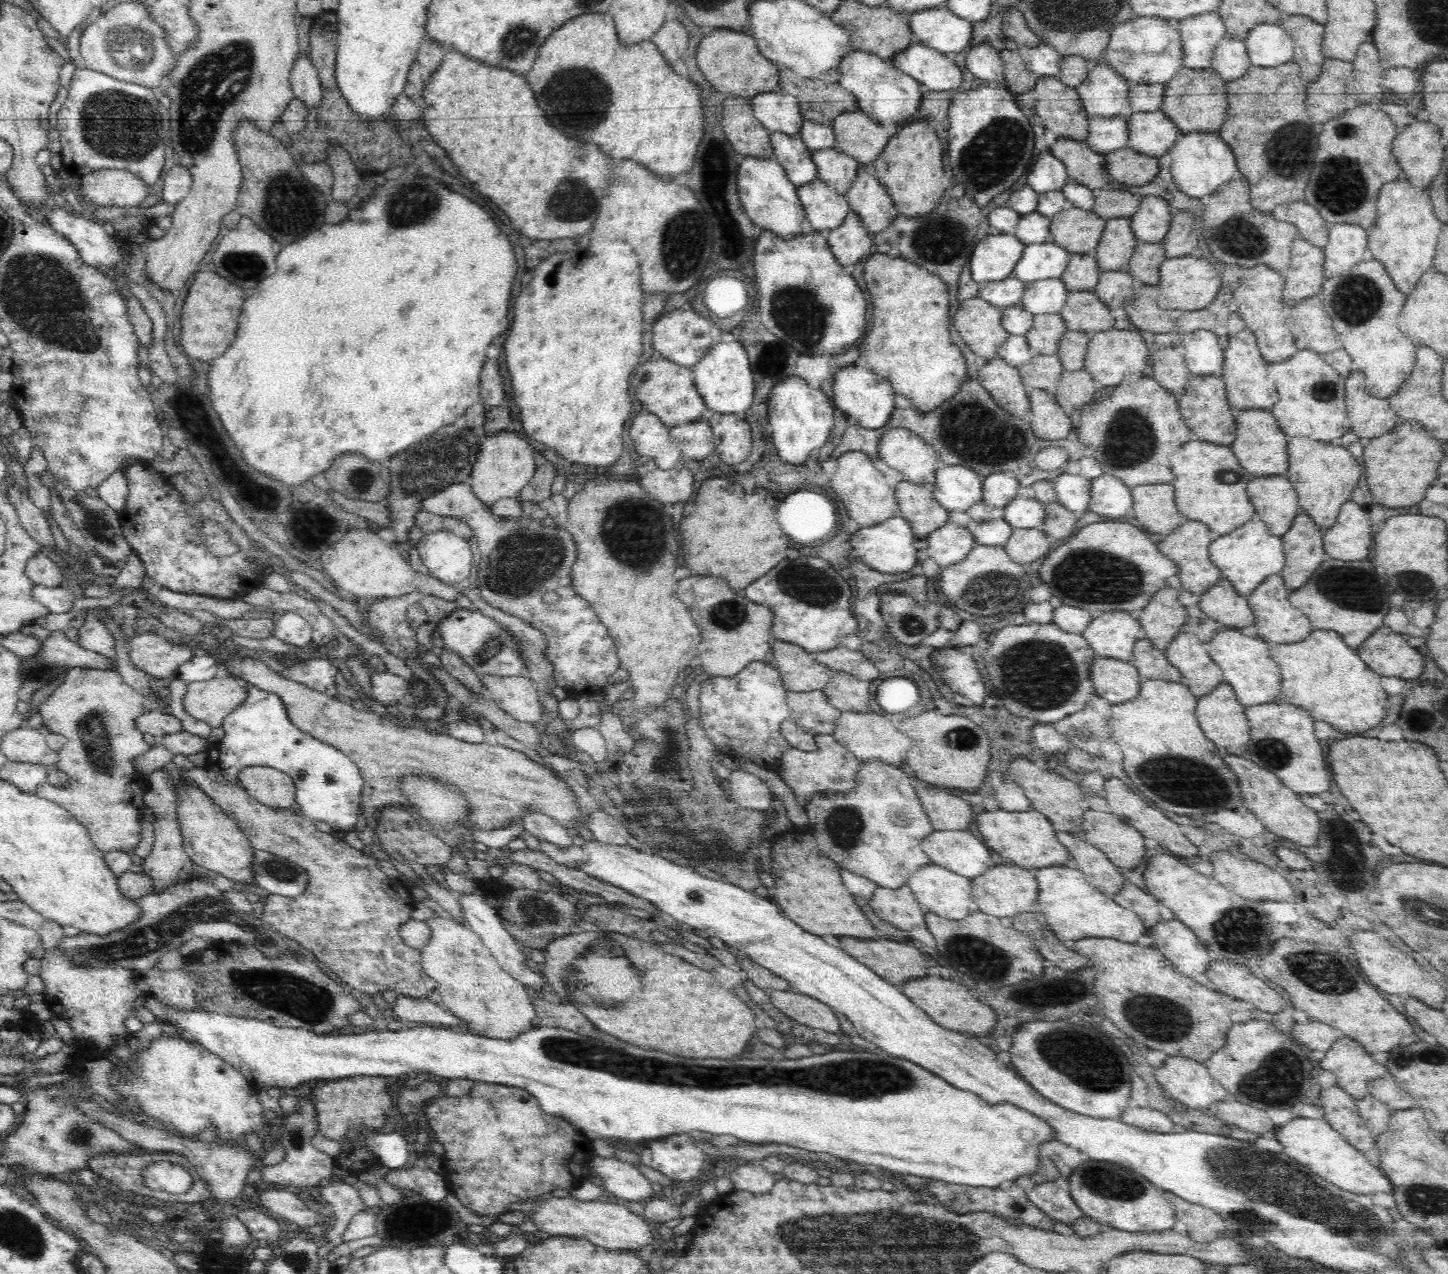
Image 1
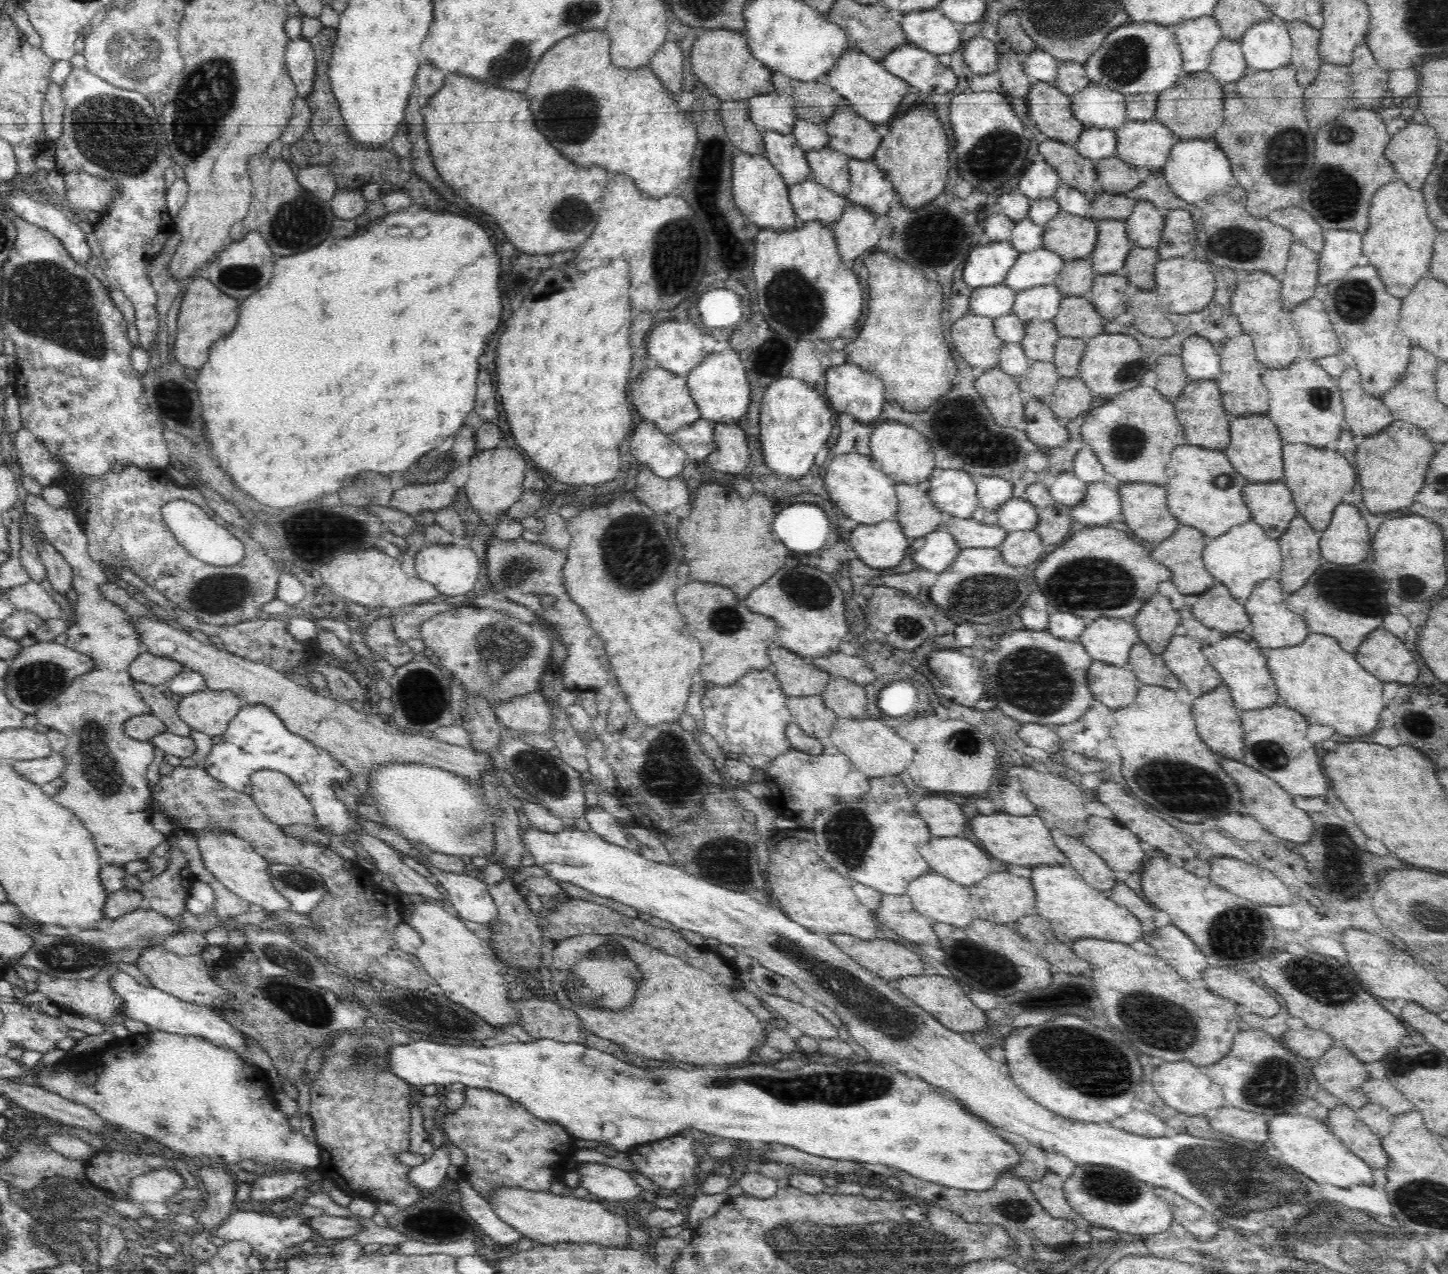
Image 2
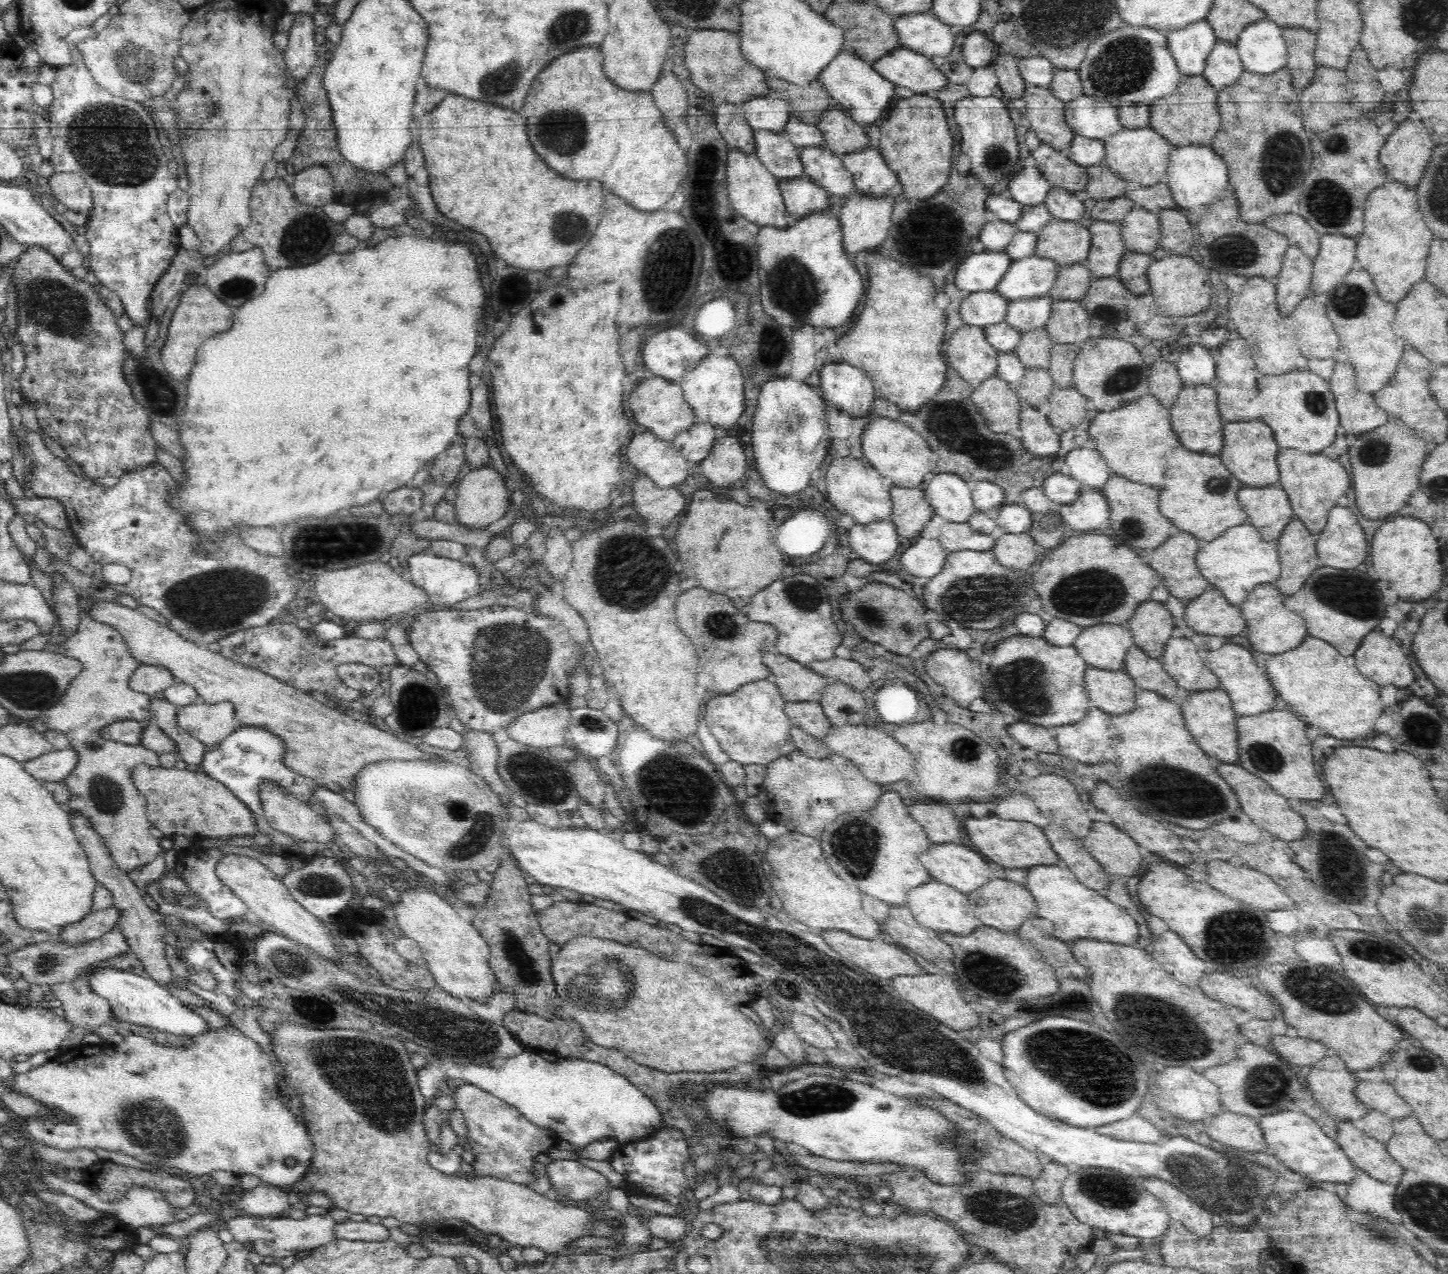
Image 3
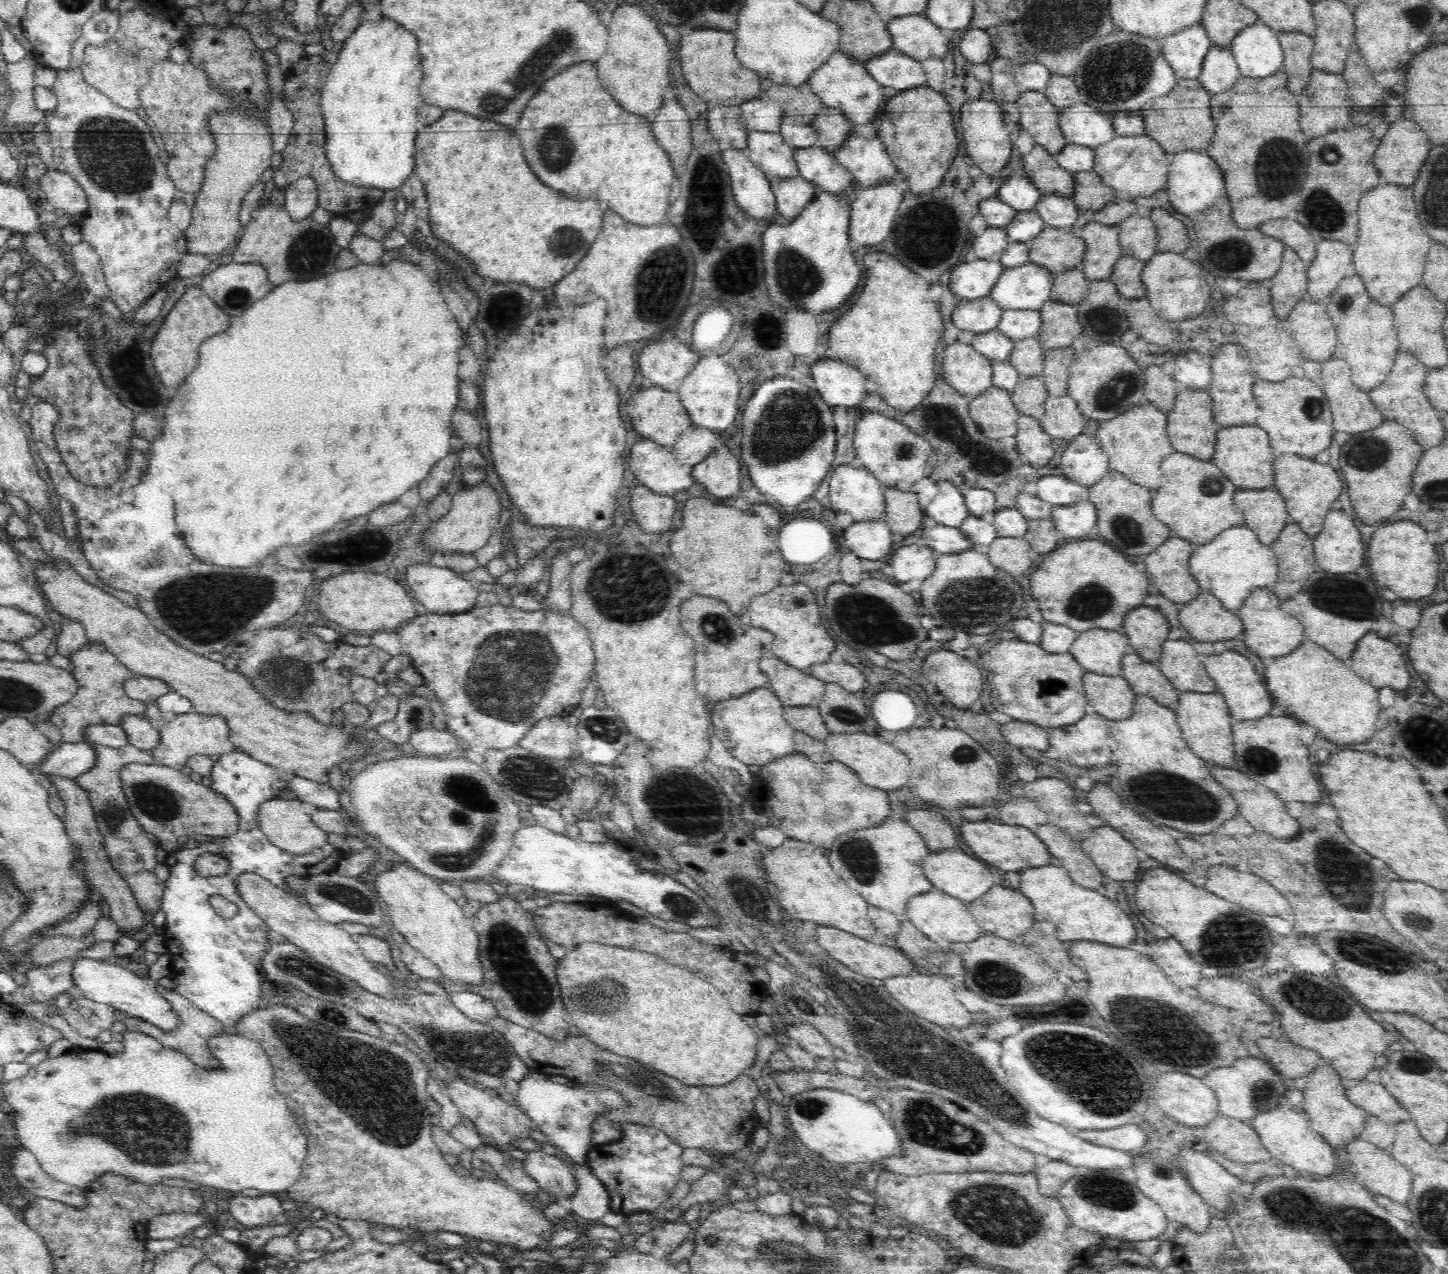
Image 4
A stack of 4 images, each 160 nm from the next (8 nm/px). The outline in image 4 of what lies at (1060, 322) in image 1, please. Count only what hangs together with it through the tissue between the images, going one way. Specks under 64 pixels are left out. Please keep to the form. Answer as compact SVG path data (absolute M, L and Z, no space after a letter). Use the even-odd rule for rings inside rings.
M1036 336L1015 341L1007 361L1023 378L1040 376L1044 366L1045 350Z

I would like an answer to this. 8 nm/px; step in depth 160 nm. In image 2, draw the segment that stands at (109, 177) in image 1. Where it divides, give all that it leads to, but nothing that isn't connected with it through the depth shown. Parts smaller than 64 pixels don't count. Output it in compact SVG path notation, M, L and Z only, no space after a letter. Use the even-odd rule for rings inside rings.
M70 172L64 175L66 182L66 206L76 210L76 216L90 210L103 211L112 204L118 192L116 182L104 181L84 172Z

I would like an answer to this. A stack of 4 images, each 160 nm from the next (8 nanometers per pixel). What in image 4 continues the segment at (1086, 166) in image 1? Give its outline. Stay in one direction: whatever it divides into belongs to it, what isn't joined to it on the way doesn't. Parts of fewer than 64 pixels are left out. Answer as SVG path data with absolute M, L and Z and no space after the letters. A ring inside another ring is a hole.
M1034 145L1029 153L1022 158L1021 167L1024 167L1026 177L1043 194L1053 193L1072 197L1074 192L1074 173L1066 171L1056 163L1054 155L1043 146Z

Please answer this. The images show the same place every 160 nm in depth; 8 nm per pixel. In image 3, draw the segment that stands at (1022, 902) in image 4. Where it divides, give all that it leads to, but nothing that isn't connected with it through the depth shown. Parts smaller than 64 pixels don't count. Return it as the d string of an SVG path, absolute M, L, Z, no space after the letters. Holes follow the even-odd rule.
M992 879L967 897L976 918L1006 933L1017 932L1036 908L1035 898L1025 885L1010 880Z

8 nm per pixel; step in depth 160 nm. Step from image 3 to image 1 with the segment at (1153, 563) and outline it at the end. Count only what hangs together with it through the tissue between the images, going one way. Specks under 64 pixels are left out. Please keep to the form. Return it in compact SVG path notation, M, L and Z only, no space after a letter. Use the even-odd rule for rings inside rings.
M1188 520L1188 522L1168 533L1167 537L1157 544L1158 550L1179 566L1178 576L1184 590L1201 594L1222 579L1222 573L1209 559L1209 546L1219 536L1220 534L1210 530L1203 522Z

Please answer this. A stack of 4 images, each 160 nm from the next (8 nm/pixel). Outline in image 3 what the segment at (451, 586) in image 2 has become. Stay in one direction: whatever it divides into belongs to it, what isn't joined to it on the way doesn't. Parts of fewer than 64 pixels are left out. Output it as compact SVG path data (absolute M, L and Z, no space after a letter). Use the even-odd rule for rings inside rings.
M425 553L413 554L407 560L408 572L410 572L411 581L416 586L423 588L428 595L428 601L435 604L437 608L447 608L462 602L472 595L482 591L482 586L478 583L479 574L474 565L463 563L462 560L452 560L451 558L442 558L441 556L428 555Z

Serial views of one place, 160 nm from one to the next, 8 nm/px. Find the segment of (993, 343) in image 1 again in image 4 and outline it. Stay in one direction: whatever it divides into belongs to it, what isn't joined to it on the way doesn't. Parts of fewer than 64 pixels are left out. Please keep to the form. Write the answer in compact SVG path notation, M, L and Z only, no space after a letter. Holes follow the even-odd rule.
M956 340L944 347L943 352L941 375L956 392L972 399L993 386L993 361L976 352L971 345Z

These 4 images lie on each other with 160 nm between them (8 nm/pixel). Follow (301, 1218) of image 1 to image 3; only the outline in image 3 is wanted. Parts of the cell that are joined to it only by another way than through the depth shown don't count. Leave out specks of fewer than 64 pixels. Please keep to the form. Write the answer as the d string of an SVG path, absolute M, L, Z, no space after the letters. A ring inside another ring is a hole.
M350 1217L334 1226L336 1238L352 1241L382 1242L390 1238L387 1227L381 1223L373 1224L362 1218Z

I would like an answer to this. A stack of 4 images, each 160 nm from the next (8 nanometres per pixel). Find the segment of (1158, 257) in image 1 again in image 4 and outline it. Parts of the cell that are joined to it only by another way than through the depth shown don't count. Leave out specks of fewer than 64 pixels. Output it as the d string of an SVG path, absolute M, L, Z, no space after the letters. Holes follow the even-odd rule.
M1121 255L1108 278L1116 285L1120 297L1128 300L1147 297L1147 289L1141 281L1144 265L1145 261L1133 256Z

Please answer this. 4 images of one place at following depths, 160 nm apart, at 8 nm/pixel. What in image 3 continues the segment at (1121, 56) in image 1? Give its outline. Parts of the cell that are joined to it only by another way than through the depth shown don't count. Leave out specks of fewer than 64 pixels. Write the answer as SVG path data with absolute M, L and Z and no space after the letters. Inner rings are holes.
M1122 21L1112 32L1097 38L1088 47L1086 56L1077 68L1081 78L1083 94L1103 100L1112 106L1149 105L1152 101L1172 94L1186 78L1178 68L1175 58L1167 47L1167 33L1147 26L1132 26Z

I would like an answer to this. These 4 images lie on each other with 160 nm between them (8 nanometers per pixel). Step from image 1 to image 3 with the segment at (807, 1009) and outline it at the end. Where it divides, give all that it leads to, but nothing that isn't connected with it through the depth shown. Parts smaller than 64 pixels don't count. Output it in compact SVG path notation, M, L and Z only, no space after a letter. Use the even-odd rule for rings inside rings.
M794 1012L787 1014L790 1028L798 1035L798 1038L816 1048L837 1048L837 1042L832 1033L826 1029L824 1023L806 1014Z

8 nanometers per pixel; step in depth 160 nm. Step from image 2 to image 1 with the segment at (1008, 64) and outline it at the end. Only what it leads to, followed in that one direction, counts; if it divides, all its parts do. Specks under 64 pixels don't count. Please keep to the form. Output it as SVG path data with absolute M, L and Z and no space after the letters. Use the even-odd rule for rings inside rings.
M1002 49L998 53L1004 66L1006 76L1004 88L1013 94L1028 92L1035 88L1036 81L1041 77L1039 74L1030 72L1022 60L1018 50Z

